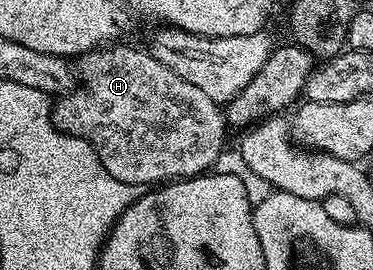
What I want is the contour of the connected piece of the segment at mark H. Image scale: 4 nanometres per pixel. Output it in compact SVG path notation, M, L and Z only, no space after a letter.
M103 45L96 47L77 60L76 71L80 76L80 85L75 86L73 91L61 96L53 104L52 118L55 127L60 131L67 131L69 135L81 135L83 139L87 139L92 145L92 149L96 149L104 169L108 169L108 173L112 173L112 177L116 177L116 181L124 181L135 185L143 185L142 183L150 183L146 185L162 185L167 181L192 179L195 175L207 174L213 168L210 166L221 157L222 146L226 143L228 124L223 108L216 101L212 101L212 97L207 97L201 89L196 89L196 85L192 85L189 81L184 81L184 77L176 77L176 73L172 73L172 69L168 69L168 65L160 65L160 61L156 61L156 57L150 54L149 50L142 48L141 51L138 47L114 46Z

